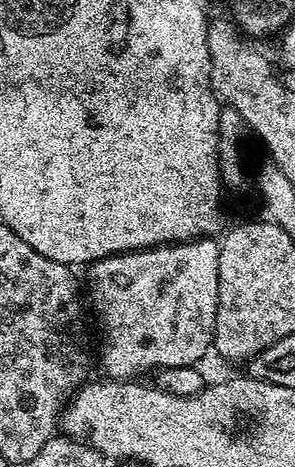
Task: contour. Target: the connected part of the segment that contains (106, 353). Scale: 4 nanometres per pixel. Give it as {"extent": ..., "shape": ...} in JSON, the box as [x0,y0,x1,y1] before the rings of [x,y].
{"extent":[87,239,219,381],"shape":[[[198,239],[196,241],[179,241],[167,245],[157,245],[154,249],[136,249],[134,253],[116,253],[113,257],[105,257],[102,261],[95,261],[88,266],[87,273],[89,273],[89,297],[93,300],[93,309],[97,312],[97,321],[101,324],[101,365],[105,368],[104,376],[115,381],[128,381],[130,379],[140,378],[140,373],[146,375],[152,374],[158,369],[166,369],[167,367],[187,367],[188,365],[196,366],[197,361],[201,361],[205,357],[205,352],[210,352],[213,344],[213,335],[215,333],[215,323],[217,322],[217,295],[219,293],[219,245],[213,239]]]}

